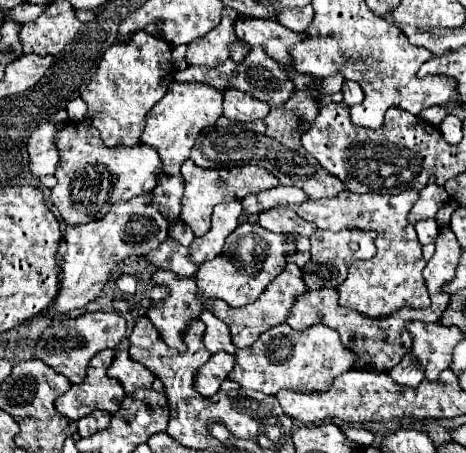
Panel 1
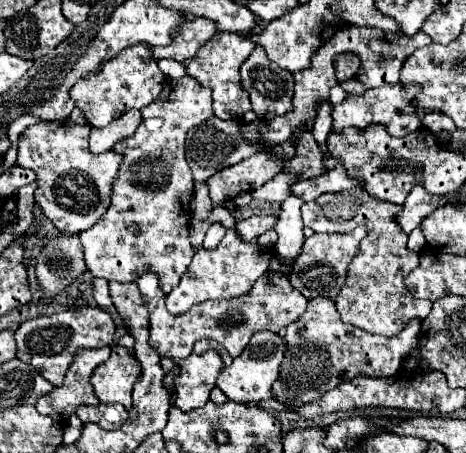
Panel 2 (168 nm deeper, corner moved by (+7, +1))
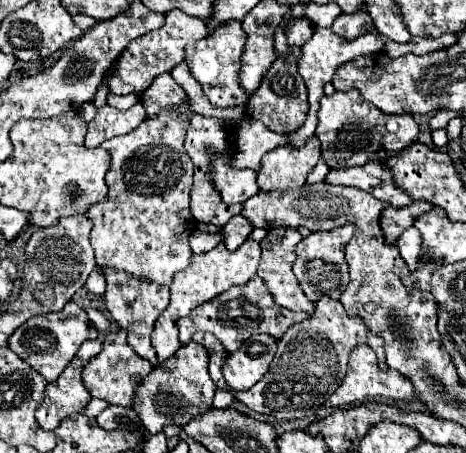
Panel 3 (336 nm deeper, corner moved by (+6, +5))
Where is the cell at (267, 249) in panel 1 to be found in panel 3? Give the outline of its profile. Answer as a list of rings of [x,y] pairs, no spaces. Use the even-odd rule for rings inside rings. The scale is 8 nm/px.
[[[245,240],[237,250],[227,250],[227,246],[221,242],[217,244],[213,250],[205,252],[205,254],[197,254],[193,256],[193,262],[189,264],[187,270],[181,270],[181,274],[177,274],[177,278],[173,278],[173,286],[171,286],[171,302],[169,306],[163,310],[163,314],[157,318],[155,322],[155,330],[151,334],[153,340],[153,348],[157,352],[159,362],[163,362],[165,358],[173,356],[179,348],[181,342],[177,338],[177,330],[169,330],[169,324],[173,326],[173,322],[181,316],[187,316],[189,310],[193,310],[195,306],[219,296],[221,292],[229,290],[231,286],[241,286],[247,284],[255,272],[257,272],[257,264],[261,260],[261,246],[255,240]]]

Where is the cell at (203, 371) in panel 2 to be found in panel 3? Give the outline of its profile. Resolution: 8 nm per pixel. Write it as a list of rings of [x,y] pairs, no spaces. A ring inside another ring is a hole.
[[[189,342],[177,350],[175,356],[167,358],[151,370],[151,374],[135,390],[133,410],[137,410],[149,434],[157,434],[167,424],[183,424],[203,414],[213,404],[213,394],[217,390],[215,382],[209,376],[209,354],[205,346]]]

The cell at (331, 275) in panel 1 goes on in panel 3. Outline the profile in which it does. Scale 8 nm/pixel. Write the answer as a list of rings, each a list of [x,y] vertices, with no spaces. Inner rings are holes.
[[[347,224],[341,228],[329,230],[329,232],[309,234],[307,238],[303,238],[297,244],[297,248],[295,248],[297,260],[293,264],[293,272],[301,284],[301,290],[305,292],[305,296],[309,300],[317,302],[321,296],[329,296],[329,298],[337,300],[345,292],[345,288],[349,284],[349,268],[345,262],[345,248],[347,248],[349,240],[353,238],[353,230],[355,230],[355,226]]]

